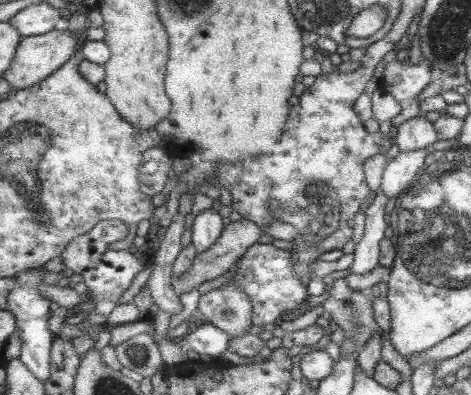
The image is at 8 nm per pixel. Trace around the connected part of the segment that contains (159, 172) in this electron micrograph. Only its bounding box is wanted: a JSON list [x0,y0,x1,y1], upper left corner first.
[138,147,171,196]

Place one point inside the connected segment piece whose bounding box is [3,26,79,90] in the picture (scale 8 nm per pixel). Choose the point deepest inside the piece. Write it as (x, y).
(37, 57)

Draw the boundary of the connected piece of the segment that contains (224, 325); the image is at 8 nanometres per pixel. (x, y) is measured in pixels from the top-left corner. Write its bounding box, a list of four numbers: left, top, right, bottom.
[196,283,252,339]

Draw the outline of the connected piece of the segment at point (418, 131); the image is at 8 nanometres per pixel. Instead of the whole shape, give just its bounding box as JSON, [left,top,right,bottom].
[395,115,437,152]

